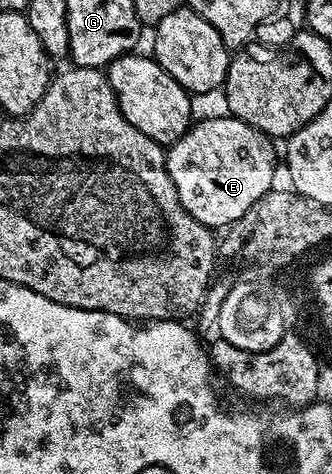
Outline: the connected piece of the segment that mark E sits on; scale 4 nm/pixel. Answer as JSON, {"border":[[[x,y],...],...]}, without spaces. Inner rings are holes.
{"border":[[[230,115],[223,117],[207,117],[204,121],[196,120],[191,128],[181,135],[166,150],[167,170],[173,179],[173,187],[177,187],[177,195],[181,199],[181,207],[197,219],[197,223],[206,225],[212,231],[230,227],[234,221],[241,219],[261,195],[271,192],[275,181],[275,149],[272,138],[257,131],[249,123]]]}

